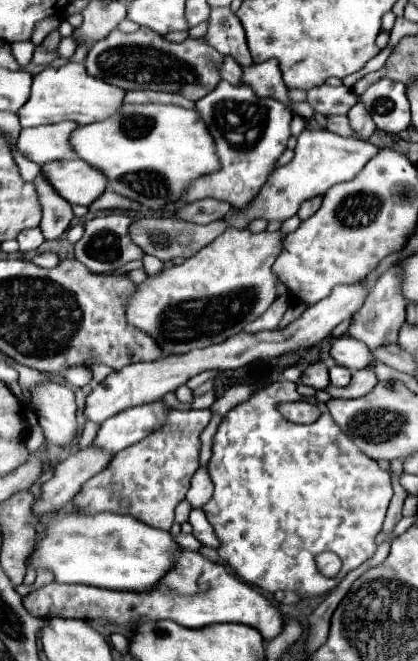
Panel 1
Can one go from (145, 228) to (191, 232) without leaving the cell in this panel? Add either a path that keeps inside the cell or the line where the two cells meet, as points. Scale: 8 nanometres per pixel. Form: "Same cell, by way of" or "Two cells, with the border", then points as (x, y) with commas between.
Same cell, by way of (168, 227)

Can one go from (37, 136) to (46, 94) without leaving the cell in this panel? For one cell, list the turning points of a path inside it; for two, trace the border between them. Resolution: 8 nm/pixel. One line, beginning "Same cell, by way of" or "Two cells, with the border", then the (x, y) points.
Two cells, with the border (21, 128), (39, 127), (40, 125), (63, 123), (64, 121), (71, 121), (73, 122), (73, 124), (78, 124), (79, 126)

